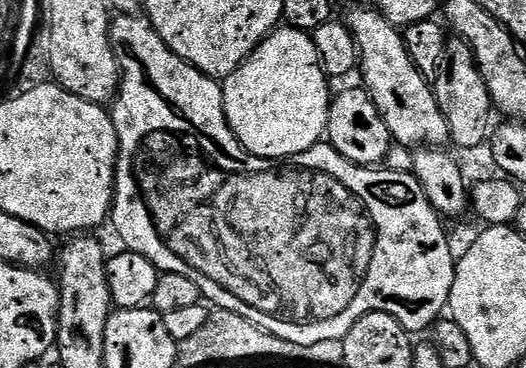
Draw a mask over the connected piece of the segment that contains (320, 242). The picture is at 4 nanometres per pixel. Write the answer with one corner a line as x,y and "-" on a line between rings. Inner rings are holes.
117,16
114,17
109,23
109,47
113,49
113,59
117,62
117,78
119,79
119,85
115,90
115,97
111,102
111,107
113,106
113,110
111,109
113,129
117,132
117,164
113,172
113,205
111,207
111,223
113,222
114,228
117,229
118,236
121,237
122,244
125,245
122,247
124,247
126,251
141,254
147,260
151,260
151,264
157,267
158,271
179,272
179,276
187,276
187,280
191,280
192,283
195,284
195,288
199,288
201,297
206,303
214,302
212,305
218,310
235,312
235,316
249,318
251,320
251,324
257,325
259,329
266,330
266,332
268,332
271,336
275,336
279,340
287,340
291,344
314,346
315,344
332,344
332,342
333,344
340,343
341,339
347,336
347,332
351,332
353,325
363,316
367,316
371,312
387,312
391,316
395,316
395,320
399,320
399,324
402,328
410,332
416,332
416,330
428,331
430,327
432,327
433,323
438,321
438,319
446,313
449,304
449,287
452,284
452,280
456,272
455,253
453,254
452,248
449,247
449,238
445,235
444,228
441,227
441,225
443,225
442,219
431,208
431,204
425,198
425,193
422,192
421,185
417,183
413,173
405,171
404,174
401,170
381,170
385,168
356,166
354,162
343,157
343,155
341,155
335,147
330,146
328,141
322,140
318,142
317,145
312,146
310,150
304,150
304,152
301,153
301,162
305,162
305,164
301,164
301,168
299,168
301,172
303,172
303,170
309,170
307,166
314,166
318,169
317,174
313,174
313,188
317,190
317,192
315,192
315,198
317,198
317,200
309,200
309,202
307,202
307,198
305,198
305,194
303,194
303,198
299,198
299,214
295,214
295,222
297,222
297,224
295,224
295,228
299,228
299,230
295,230
295,232
293,232
293,226
285,226
285,232
283,232
285,236
271,236
271,234
275,234
275,232
271,232
271,228
273,228
273,226
269,226
269,228
267,228
267,226
259,226
259,222
251,222
251,216
255,216
255,212
247,210
247,206
241,206
241,169
261,169
262,158
257,158
254,154
244,150
244,148
241,147
240,142
238,142
237,138
234,136
233,131
230,130
228,122
225,121
225,109
223,108
223,100
221,99
221,86
218,85
214,79
209,78
206,74
199,73
199,71
197,71
193,66
189,66
185,61
183,61
182,58
171,53
168,44
163,41
162,38
155,33
155,31
153,31
153,27
149,24
148,17
137,17
138,16
-
243,208
245,208
245,230
241,230
241,224
243,224
243,220
241,220
241,210
243,210
-
371,210
373,210
373,218
377,218
377,230
381,230
381,246
377,246
377,258
373,258
373,270
369,270
369,282
367,282
367,260
369,260
369,250
371,250

